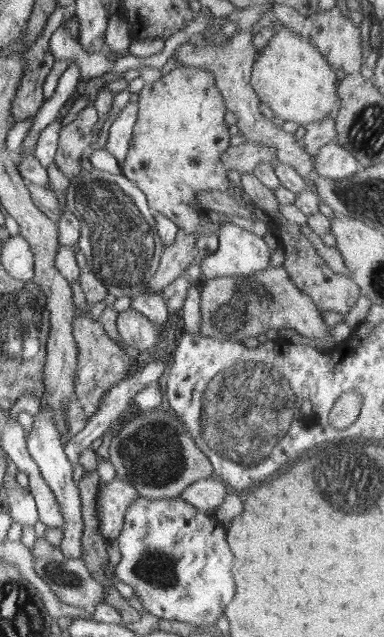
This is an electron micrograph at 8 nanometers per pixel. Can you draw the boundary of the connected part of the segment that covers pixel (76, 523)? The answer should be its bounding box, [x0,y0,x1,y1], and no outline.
[26,409,83,559]

